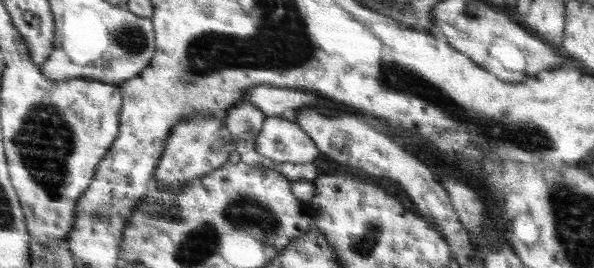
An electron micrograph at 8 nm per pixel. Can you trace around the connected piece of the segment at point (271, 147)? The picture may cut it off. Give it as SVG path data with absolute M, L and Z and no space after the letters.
M282 117L266 118L256 150L280 163L312 163L321 156L309 134L298 124Z

